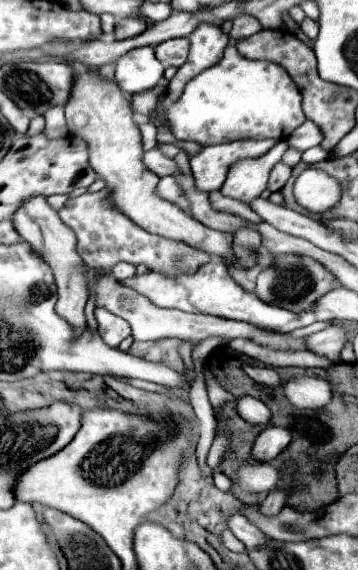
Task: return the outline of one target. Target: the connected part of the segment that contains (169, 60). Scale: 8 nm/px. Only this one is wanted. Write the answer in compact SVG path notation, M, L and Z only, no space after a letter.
M173 38L169 42L163 42L155 48L157 60L161 60L163 66L183 66L189 56L189 40L187 38Z

